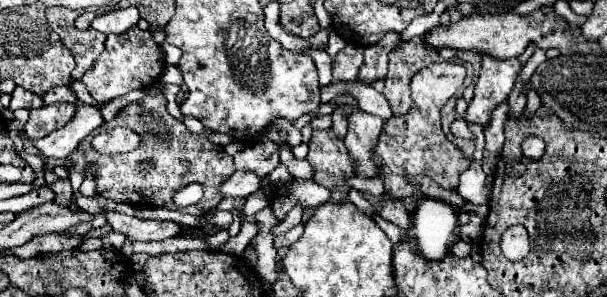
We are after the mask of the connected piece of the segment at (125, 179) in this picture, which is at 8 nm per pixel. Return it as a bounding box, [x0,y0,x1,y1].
[79,96,235,216]

